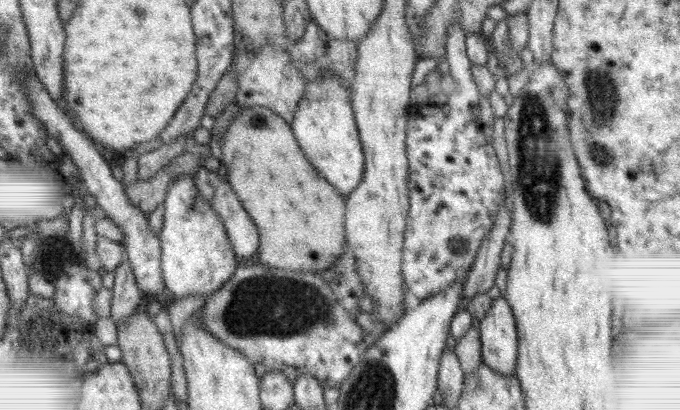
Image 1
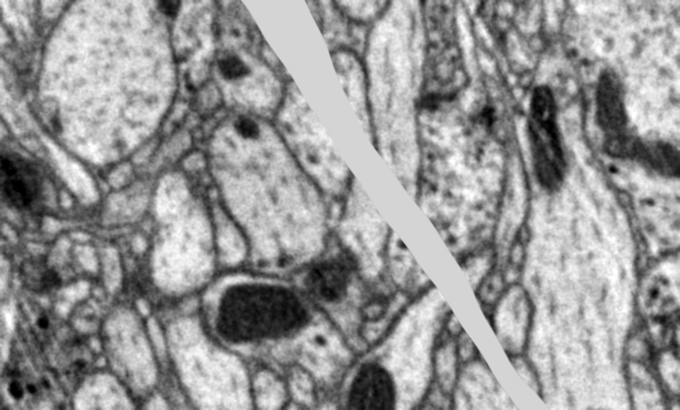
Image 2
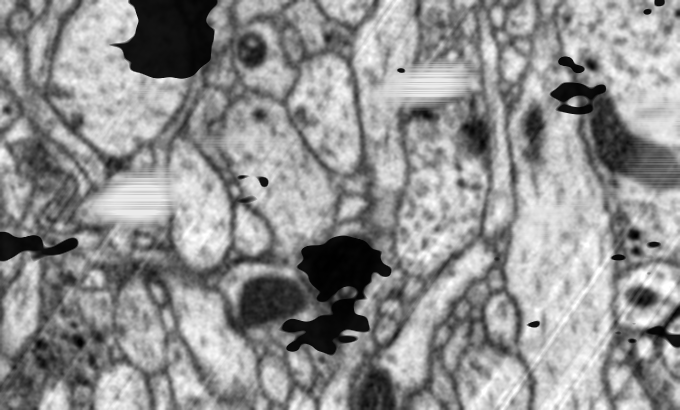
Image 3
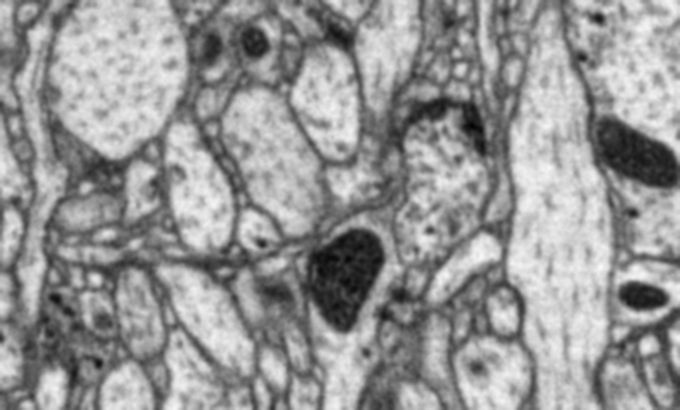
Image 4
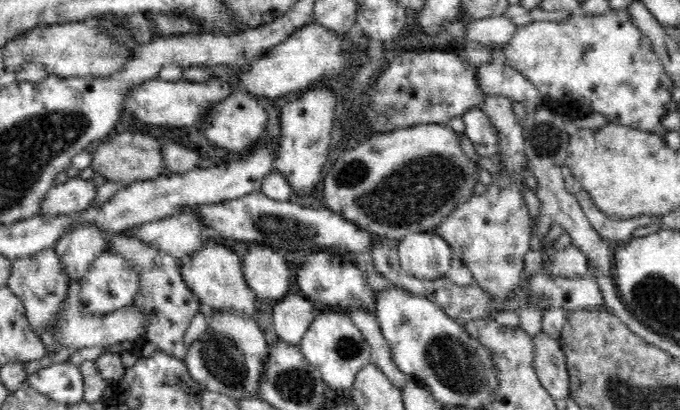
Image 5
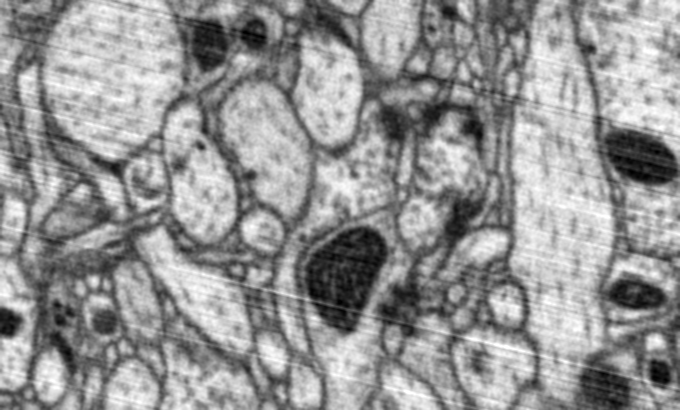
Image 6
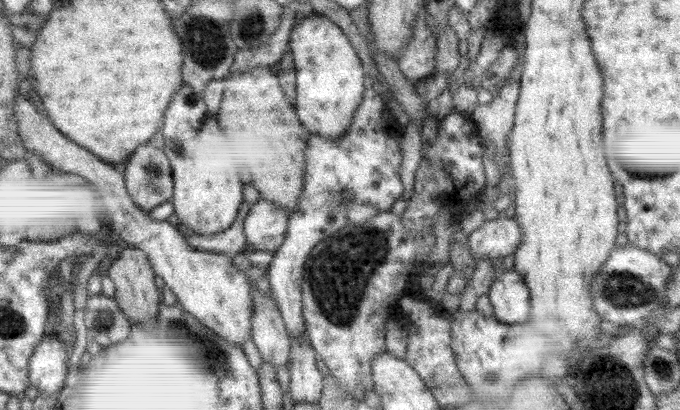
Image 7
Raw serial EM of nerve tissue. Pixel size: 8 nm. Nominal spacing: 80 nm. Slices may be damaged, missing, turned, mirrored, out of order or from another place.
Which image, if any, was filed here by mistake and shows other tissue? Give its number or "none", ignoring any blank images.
5

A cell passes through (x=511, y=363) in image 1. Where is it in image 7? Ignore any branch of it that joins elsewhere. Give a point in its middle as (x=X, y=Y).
(x=510, y=301)

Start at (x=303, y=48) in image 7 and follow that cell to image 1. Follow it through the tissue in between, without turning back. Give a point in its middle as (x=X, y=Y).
(x=324, y=124)

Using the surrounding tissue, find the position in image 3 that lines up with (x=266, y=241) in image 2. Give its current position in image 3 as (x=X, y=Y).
(x=282, y=230)

